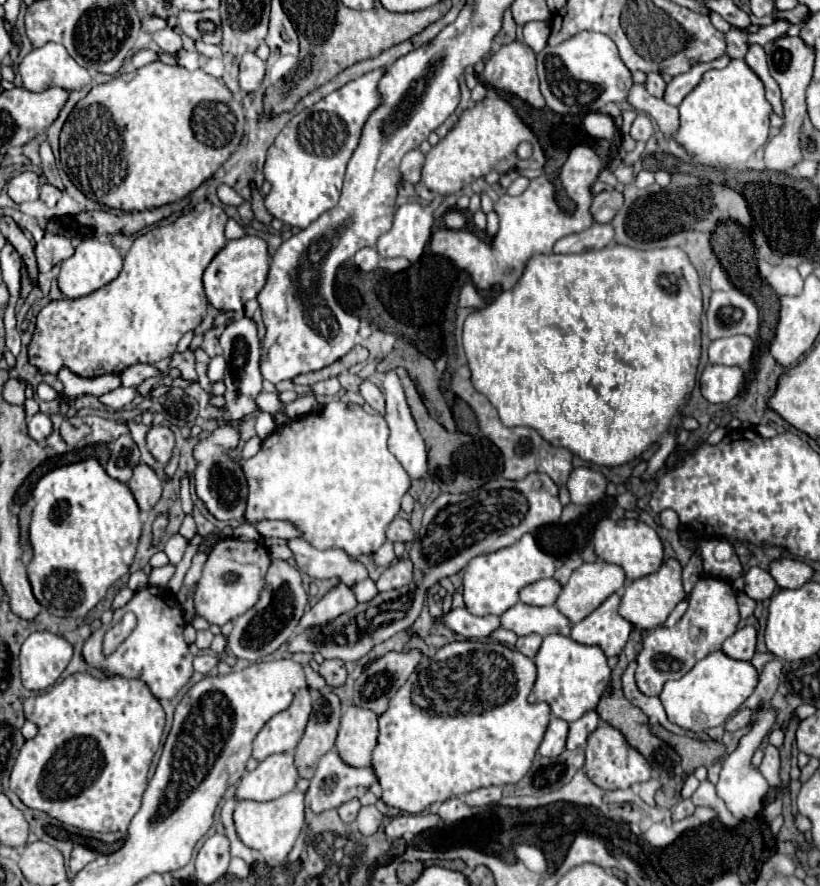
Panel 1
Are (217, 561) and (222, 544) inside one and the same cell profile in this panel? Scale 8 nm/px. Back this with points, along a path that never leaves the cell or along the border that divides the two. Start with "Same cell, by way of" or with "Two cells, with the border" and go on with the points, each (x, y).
Same cell, by way of (223, 555)

